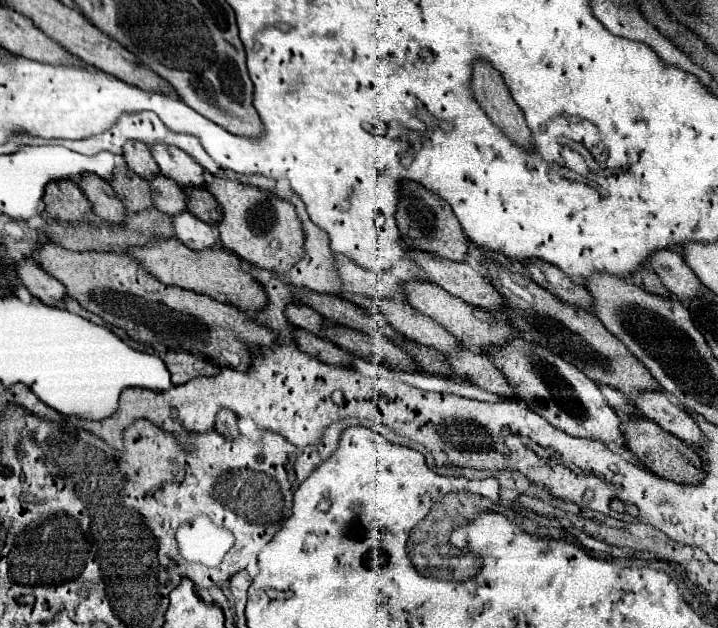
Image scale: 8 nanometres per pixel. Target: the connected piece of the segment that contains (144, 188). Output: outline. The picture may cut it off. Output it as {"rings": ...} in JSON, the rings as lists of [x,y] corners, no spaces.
{"rings":[[[130,168],[114,170],[114,180],[110,180],[110,184],[128,212],[152,208],[148,180],[142,180],[140,176],[130,172]]]}

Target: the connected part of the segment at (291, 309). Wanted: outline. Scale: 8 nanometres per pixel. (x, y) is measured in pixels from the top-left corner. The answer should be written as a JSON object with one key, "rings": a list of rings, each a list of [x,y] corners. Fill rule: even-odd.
{"rings":[[[294,302],[294,304],[288,304],[286,306],[286,316],[288,316],[290,324],[294,324],[298,328],[304,328],[304,330],[308,330],[312,334],[322,334],[320,332],[322,326],[324,326],[322,316],[318,312],[314,312],[312,308]]]}

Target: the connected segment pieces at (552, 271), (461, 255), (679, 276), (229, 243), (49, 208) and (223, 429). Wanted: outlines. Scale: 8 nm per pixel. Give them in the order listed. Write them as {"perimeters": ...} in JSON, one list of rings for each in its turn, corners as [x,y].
{"perimeters":[[[[526,260],[526,264],[522,264],[522,268],[536,284],[546,288],[560,300],[580,306],[584,310],[590,310],[590,304],[592,304],[590,294],[584,290],[584,286],[574,284],[560,268],[554,268],[552,264],[546,264],[542,260]]],[[[402,180],[400,192],[398,192],[398,210],[396,210],[396,222],[402,240],[408,248],[422,248],[426,252],[438,254],[448,260],[464,260],[468,250],[468,240],[458,224],[458,218],[454,216],[450,204],[442,200],[440,196],[434,196],[426,186],[414,182],[414,180]]],[[[662,248],[658,252],[652,252],[648,256],[646,264],[648,264],[648,268],[652,268],[660,276],[662,284],[672,294],[676,294],[680,300],[694,298],[702,288],[696,274],[684,262],[682,254],[672,248],[666,248],[666,250]]],[[[212,174],[206,176],[206,190],[214,194],[222,208],[222,220],[218,222],[218,230],[220,242],[226,250],[238,254],[250,264],[274,270],[278,274],[286,272],[296,260],[302,258],[302,224],[294,212],[294,206],[288,200],[270,196],[268,192],[262,192],[262,188],[254,188],[250,184],[226,180]]],[[[54,180],[46,186],[44,194],[46,212],[50,218],[78,222],[90,210],[90,202],[80,190],[80,186],[72,180]]],[[[222,408],[218,414],[216,414],[216,430],[226,436],[226,438],[236,438],[240,432],[238,432],[238,426],[236,426],[236,414],[228,408]]]]}

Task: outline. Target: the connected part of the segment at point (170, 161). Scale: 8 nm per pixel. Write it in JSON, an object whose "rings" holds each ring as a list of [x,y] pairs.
{"rings":[[[154,144],[150,152],[162,174],[178,182],[180,186],[202,186],[204,184],[204,168],[194,162],[192,156],[186,156],[180,148],[170,144]]]}

